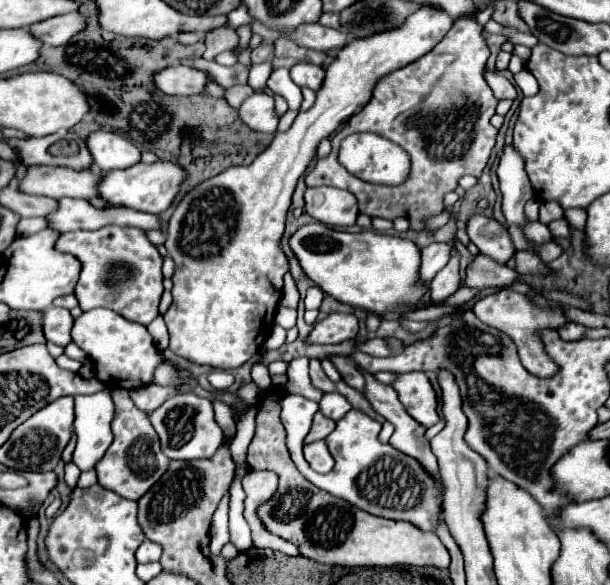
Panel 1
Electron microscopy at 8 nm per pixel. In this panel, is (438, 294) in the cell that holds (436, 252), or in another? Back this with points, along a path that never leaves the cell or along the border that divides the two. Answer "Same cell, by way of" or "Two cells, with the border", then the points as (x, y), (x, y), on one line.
Two cells, with the border (429, 282), (449, 263), (453, 245)

